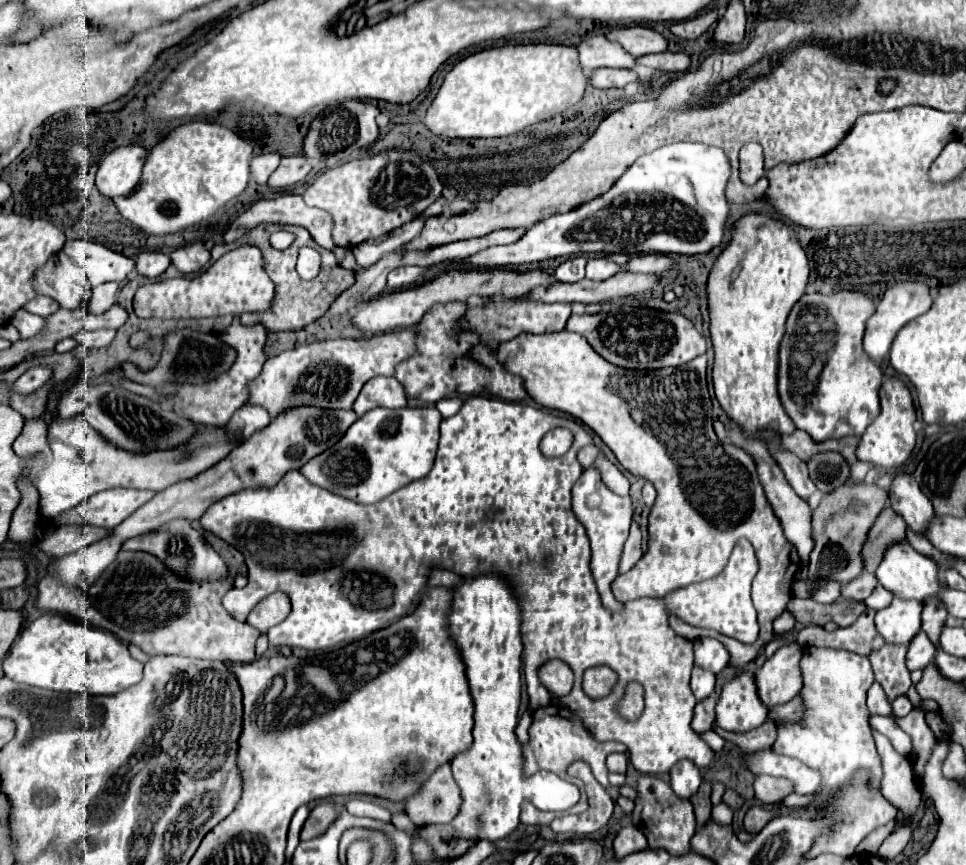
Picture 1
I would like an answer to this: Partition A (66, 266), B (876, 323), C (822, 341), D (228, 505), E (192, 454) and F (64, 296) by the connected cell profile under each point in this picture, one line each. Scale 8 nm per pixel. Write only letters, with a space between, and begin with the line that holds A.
A F
B
C
D
E

